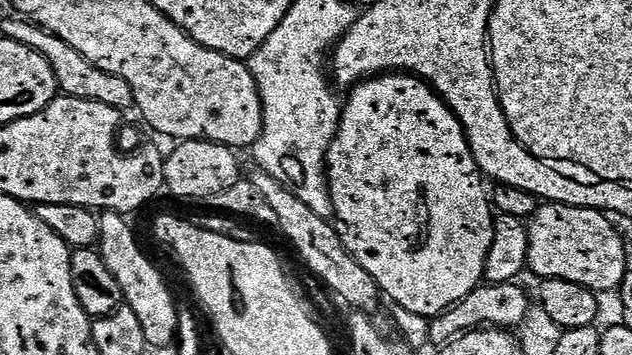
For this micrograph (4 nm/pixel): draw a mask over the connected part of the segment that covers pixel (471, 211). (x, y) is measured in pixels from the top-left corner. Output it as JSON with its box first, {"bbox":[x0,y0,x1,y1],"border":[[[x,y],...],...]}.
{"bbox":[324,72,496,320],"border":[[[387,72],[365,82],[359,82],[349,91],[350,99],[345,99],[338,119],[338,131],[330,141],[326,153],[326,169],[324,175],[330,190],[330,203],[334,206],[334,218],[340,227],[342,242],[348,252],[376,280],[379,291],[386,294],[402,310],[415,314],[418,318],[429,320],[438,317],[448,308],[455,306],[464,296],[471,294],[477,286],[483,285],[488,260],[488,248],[492,248],[496,214],[492,209],[488,190],[482,187],[484,175],[479,170],[472,156],[472,148],[468,144],[466,134],[462,130],[460,120],[442,101],[440,95],[434,93],[434,87],[405,72]]]}

